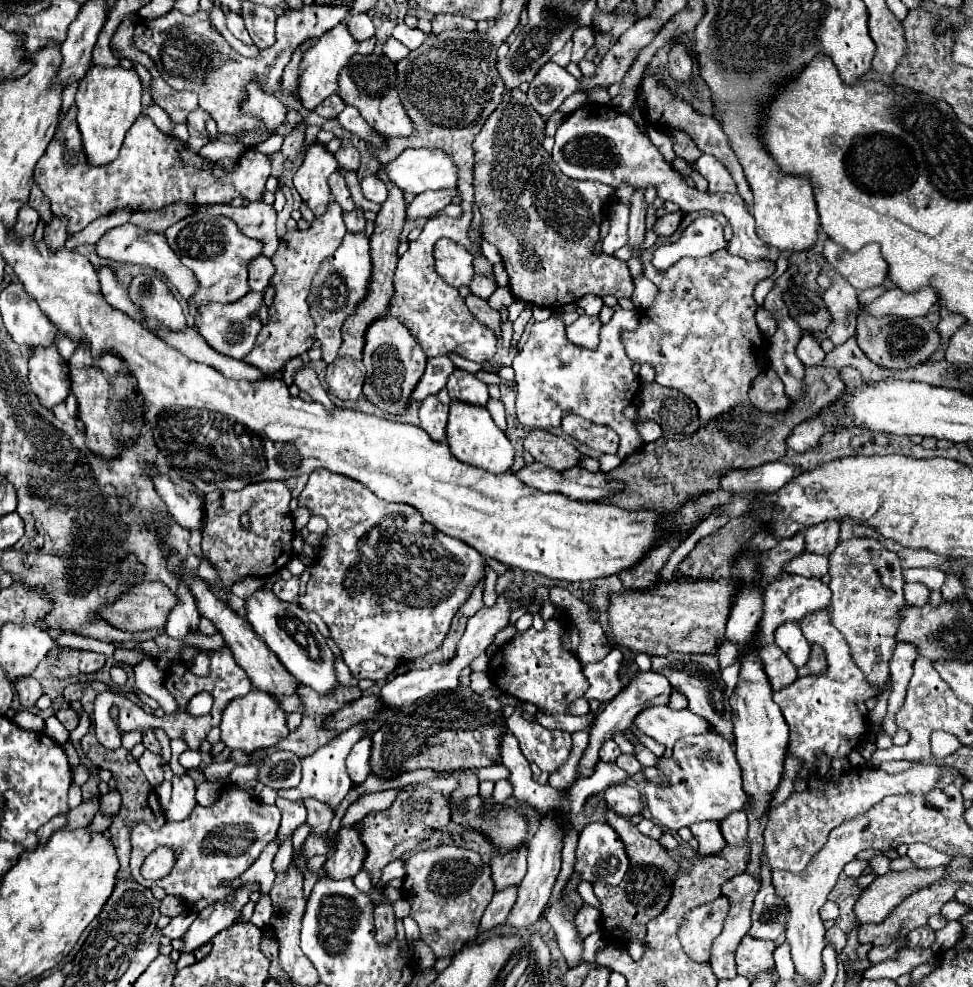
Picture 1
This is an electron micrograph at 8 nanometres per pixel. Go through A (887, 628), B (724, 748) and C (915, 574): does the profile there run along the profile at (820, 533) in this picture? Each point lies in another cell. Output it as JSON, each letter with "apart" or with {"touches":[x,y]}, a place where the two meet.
{"A":{"touches":[834,547]},"B":"apart","C":"apart"}

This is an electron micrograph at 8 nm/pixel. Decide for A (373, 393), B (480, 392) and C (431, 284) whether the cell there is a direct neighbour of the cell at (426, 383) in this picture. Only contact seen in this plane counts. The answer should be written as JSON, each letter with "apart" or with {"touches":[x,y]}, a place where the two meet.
{"A":{"touches":[419,379]},"B":{"touches":[449,376]},"C":{"touches":[437,356]}}

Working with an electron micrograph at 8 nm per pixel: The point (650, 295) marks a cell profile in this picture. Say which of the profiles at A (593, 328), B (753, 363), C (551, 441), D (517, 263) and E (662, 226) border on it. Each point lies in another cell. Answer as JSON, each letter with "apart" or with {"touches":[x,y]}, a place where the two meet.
{"A":"apart","B":{"touches":[657,294]},"C":"apart","D":{"touches":[634,288]},"E":"apart"}

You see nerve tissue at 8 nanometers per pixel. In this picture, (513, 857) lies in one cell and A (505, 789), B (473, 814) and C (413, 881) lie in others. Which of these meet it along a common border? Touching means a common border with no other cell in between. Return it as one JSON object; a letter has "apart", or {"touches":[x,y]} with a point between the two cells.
{"A":"apart","B":{"touches":[512,849]},"C":{"touches":[491,878]}}

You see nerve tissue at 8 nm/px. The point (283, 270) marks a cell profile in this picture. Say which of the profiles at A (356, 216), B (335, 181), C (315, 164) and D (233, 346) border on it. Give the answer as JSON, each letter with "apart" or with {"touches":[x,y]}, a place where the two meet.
{"A":{"touches":[344,222]},"B":{"touches":[338,204]},"C":{"touches":[325,210]},"D":{"touches":[255,342]}}

